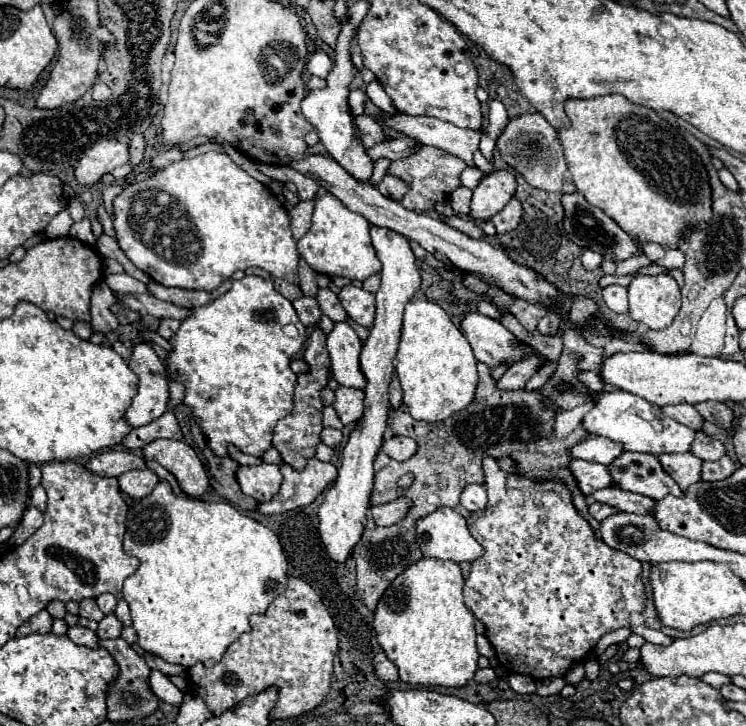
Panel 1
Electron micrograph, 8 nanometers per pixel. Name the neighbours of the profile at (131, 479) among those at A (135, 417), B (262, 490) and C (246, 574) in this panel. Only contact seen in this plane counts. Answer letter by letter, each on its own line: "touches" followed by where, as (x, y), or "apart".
A: apart
B: apart
C: touches (147, 494)

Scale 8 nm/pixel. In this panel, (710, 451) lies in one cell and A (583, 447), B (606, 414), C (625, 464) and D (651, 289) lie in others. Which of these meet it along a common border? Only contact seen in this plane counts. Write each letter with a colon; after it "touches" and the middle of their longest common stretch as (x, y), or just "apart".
A: apart
B: touches (691, 442)
C: apart
D: apart

